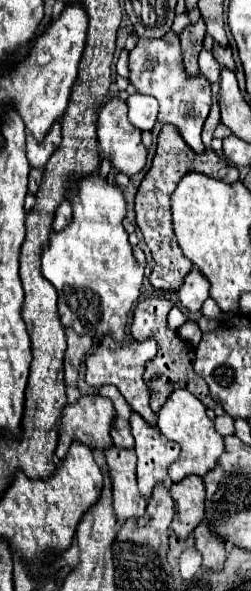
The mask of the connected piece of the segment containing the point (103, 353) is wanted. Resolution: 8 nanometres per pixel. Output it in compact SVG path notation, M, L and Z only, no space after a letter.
M104 337L100 347L86 357L86 383L92 387L102 387L102 385L116 385L118 391L124 395L132 411L140 413L148 425L156 425L156 413L150 409L148 399L150 399L150 387L144 381L144 369L150 359L156 355L156 341L134 341L134 343L118 343L112 337Z

